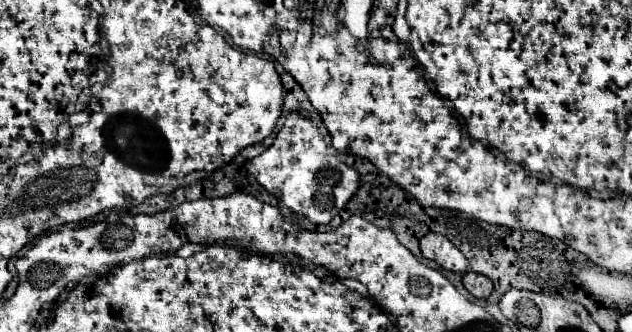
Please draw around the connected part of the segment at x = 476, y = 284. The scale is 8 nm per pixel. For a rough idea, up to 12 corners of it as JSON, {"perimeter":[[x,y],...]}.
{"perimeter":[[467,271],[463,285],[477,299],[487,299],[493,283],[485,275]]}

